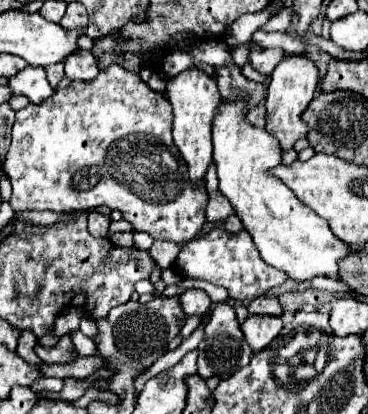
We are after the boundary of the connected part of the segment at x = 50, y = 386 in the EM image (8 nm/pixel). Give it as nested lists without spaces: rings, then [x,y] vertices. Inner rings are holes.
[[[41,377],[36,380],[32,385],[31,389],[34,392],[41,392],[44,390],[44,393],[55,392],[59,393],[64,386],[64,380],[54,377]]]

